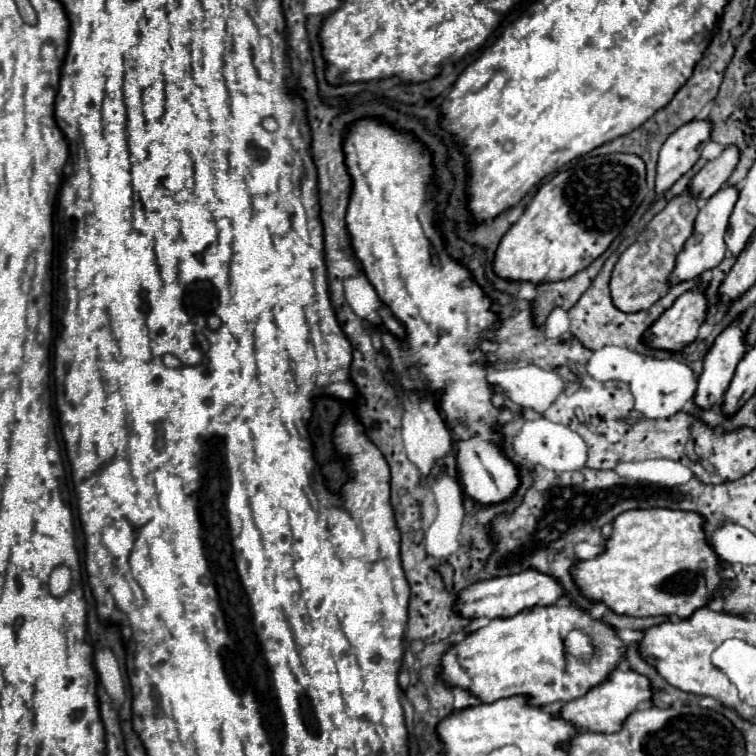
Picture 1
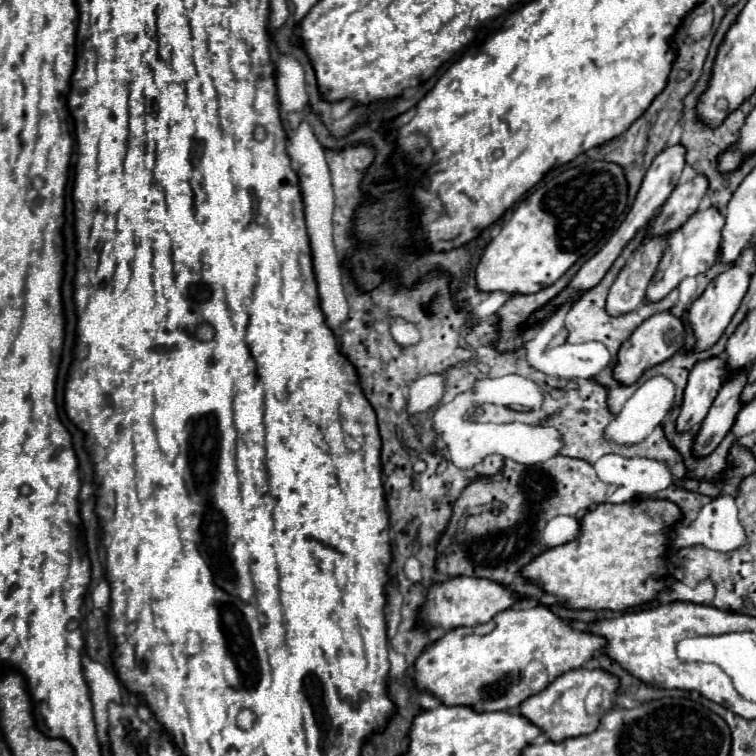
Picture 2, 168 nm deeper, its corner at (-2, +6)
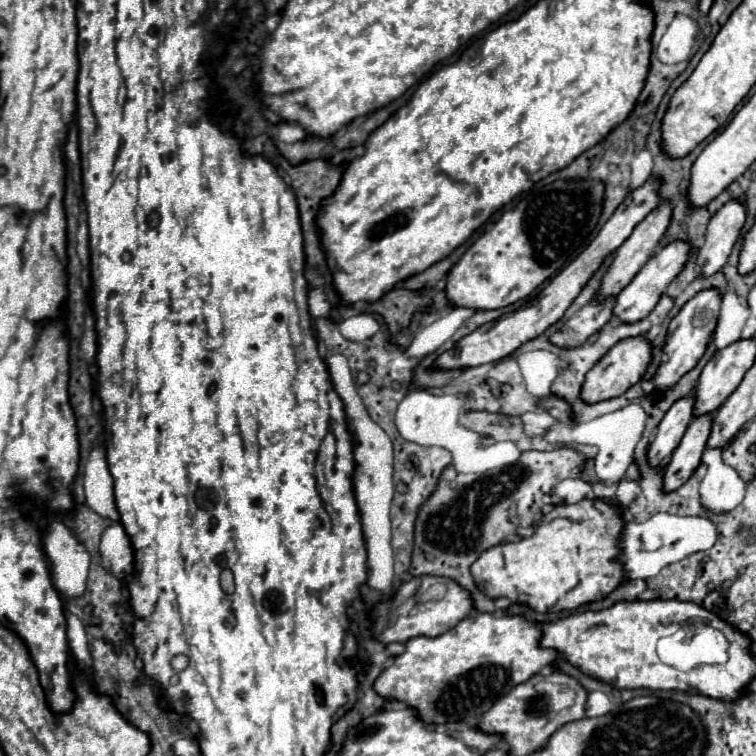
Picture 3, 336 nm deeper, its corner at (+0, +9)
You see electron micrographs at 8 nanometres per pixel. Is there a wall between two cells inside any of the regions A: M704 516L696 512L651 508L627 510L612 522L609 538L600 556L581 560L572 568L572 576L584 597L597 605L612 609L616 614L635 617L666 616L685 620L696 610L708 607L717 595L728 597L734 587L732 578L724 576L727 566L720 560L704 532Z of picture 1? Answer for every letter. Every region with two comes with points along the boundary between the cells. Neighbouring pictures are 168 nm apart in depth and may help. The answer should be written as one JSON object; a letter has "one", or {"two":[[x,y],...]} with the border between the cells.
{"A":"one"}

